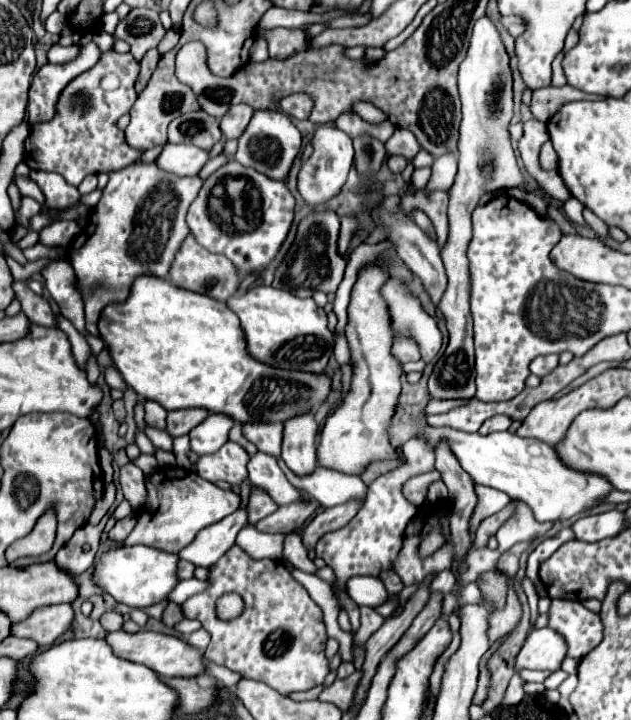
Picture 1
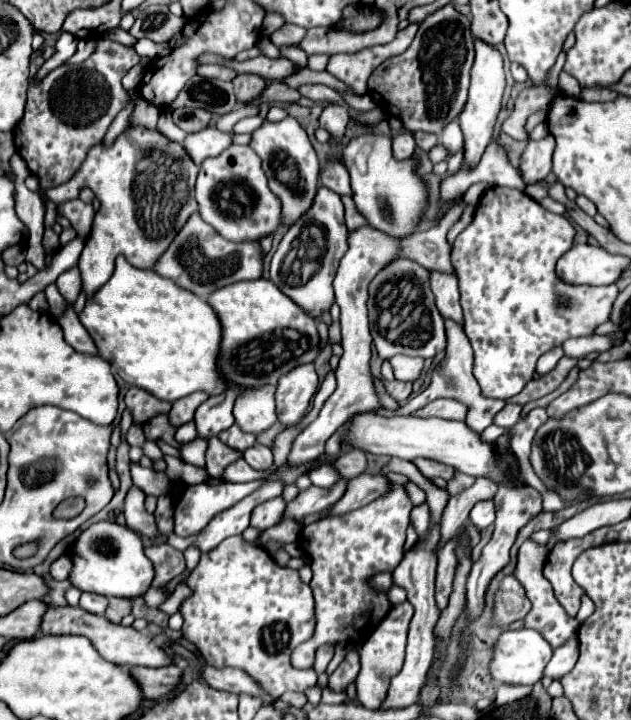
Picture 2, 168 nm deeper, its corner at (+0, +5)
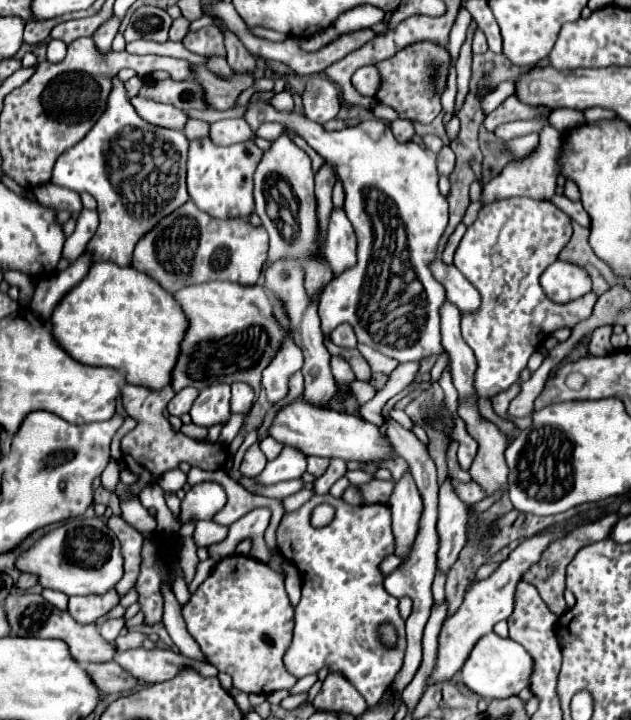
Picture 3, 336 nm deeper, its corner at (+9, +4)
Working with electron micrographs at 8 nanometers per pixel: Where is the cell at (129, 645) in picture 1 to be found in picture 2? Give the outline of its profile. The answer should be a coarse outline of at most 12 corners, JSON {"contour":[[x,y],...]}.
{"contour":[[47,604],[41,634],[79,634],[117,666],[167,666],[145,632]]}

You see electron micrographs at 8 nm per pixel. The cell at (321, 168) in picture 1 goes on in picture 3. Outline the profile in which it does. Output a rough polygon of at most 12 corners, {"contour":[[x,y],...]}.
{"contour":[[320,73],[302,93],[306,117],[320,125],[340,111],[336,85]]}

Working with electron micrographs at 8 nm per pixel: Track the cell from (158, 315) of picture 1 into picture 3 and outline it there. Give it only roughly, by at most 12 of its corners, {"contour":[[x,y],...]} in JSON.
{"contour":[[92,263],[52,335],[76,361],[170,385],[188,317],[134,267]]}

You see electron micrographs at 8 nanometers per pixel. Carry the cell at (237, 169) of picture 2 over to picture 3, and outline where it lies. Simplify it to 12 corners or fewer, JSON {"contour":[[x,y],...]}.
{"contour":[[252,141],[190,143],[188,195],[216,219],[254,213]]}

